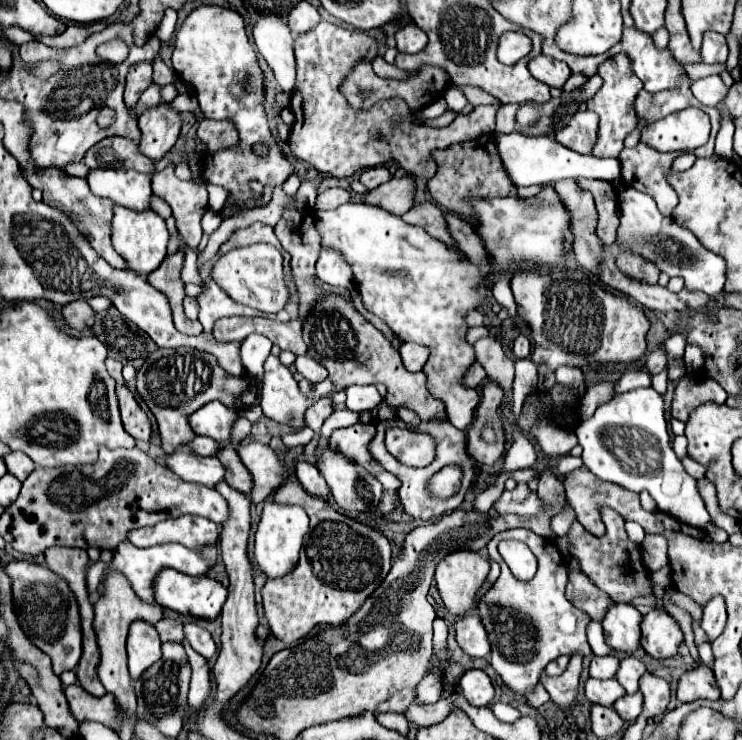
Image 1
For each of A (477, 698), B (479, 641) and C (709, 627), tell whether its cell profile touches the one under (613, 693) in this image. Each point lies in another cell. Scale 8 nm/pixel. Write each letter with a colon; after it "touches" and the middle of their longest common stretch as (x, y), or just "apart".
A: apart
B: apart
C: apart

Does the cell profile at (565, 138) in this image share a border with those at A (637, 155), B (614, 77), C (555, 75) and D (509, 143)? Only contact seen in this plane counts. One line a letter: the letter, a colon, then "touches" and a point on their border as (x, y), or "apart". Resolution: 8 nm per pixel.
A: apart
B: touches (597, 127)
C: apart
D: touches (570, 149)

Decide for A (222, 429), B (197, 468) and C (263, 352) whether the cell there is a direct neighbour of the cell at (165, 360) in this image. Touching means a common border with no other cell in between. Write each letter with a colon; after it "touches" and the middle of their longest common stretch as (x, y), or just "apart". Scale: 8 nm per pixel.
A: touches (202, 406)
B: touches (176, 448)
C: touches (249, 377)

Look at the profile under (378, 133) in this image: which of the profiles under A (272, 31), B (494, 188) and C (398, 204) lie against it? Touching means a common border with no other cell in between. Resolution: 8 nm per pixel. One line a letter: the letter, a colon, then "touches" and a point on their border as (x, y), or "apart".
A: touches (295, 64)
B: touches (447, 148)
C: touches (415, 186)

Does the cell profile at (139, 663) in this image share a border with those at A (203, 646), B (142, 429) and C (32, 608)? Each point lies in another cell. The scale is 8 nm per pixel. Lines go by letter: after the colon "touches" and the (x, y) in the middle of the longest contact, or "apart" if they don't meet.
A: apart
B: apart
C: apart

